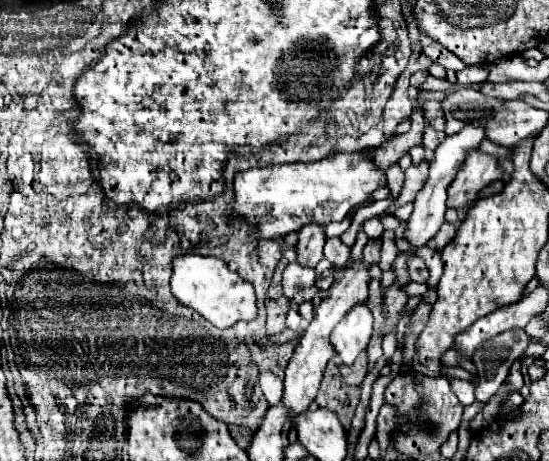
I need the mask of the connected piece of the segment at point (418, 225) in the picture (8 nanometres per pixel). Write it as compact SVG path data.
M468 123L462 131L458 131L456 135L446 137L438 149L434 151L434 159L430 161L430 175L426 185L422 187L422 191L418 191L416 199L414 199L414 211L408 219L408 231L406 231L406 239L412 243L412 247L422 247L428 243L430 237L436 235L436 231L440 229L440 225L444 223L444 213L446 213L446 189L452 183L452 179L456 177L456 173L460 171L466 155L470 151L476 151L478 145L486 139L486 131L482 125L474 125Z

